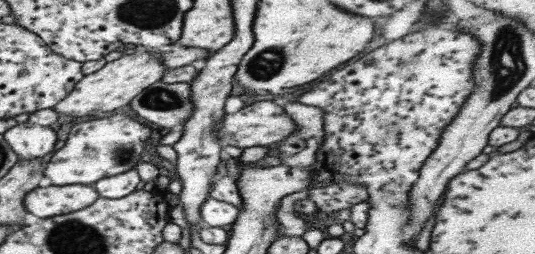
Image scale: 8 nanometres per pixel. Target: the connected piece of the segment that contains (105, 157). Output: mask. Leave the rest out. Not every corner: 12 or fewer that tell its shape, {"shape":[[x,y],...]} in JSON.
{"shape":[[126,114],[79,122],[45,176],[92,185],[135,169],[151,129]]}

